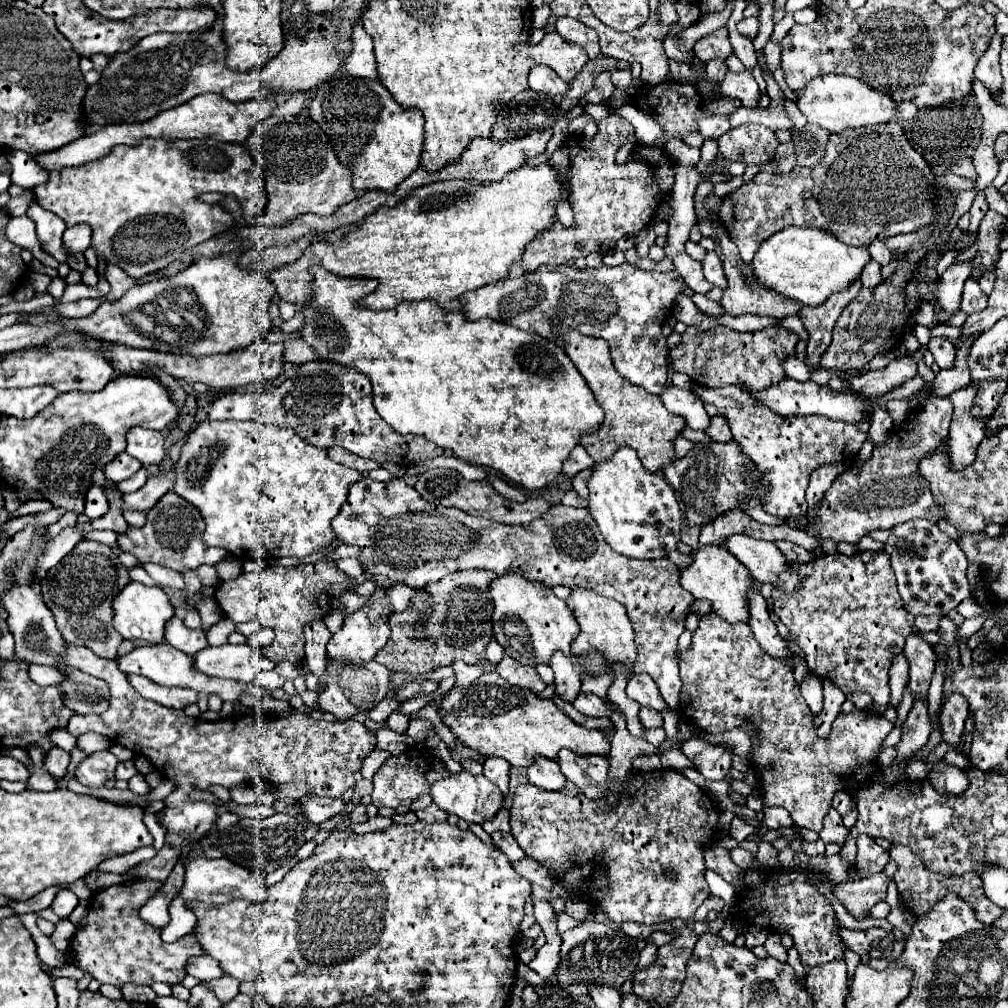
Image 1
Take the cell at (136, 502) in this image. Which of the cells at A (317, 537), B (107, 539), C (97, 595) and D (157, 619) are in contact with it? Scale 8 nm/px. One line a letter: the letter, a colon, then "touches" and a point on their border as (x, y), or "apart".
A: touches (174, 480)
B: apart
C: apart
D: apart

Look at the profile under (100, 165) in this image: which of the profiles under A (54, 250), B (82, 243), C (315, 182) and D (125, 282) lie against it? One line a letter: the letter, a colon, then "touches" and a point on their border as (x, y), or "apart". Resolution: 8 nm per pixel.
A: touches (52, 212)
B: touches (84, 224)
C: touches (257, 165)
D: touches (123, 271)

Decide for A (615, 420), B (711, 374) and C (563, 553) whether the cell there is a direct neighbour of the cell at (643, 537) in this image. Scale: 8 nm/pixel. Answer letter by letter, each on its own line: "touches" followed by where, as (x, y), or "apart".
A: touches (637, 457)
B: apart
C: touches (611, 547)

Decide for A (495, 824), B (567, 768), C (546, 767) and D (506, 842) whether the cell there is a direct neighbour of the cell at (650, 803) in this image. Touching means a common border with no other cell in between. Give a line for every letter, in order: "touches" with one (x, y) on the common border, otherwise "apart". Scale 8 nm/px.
A: touches (510, 820)
B: touches (583, 793)
C: touches (548, 789)
D: touches (518, 843)

